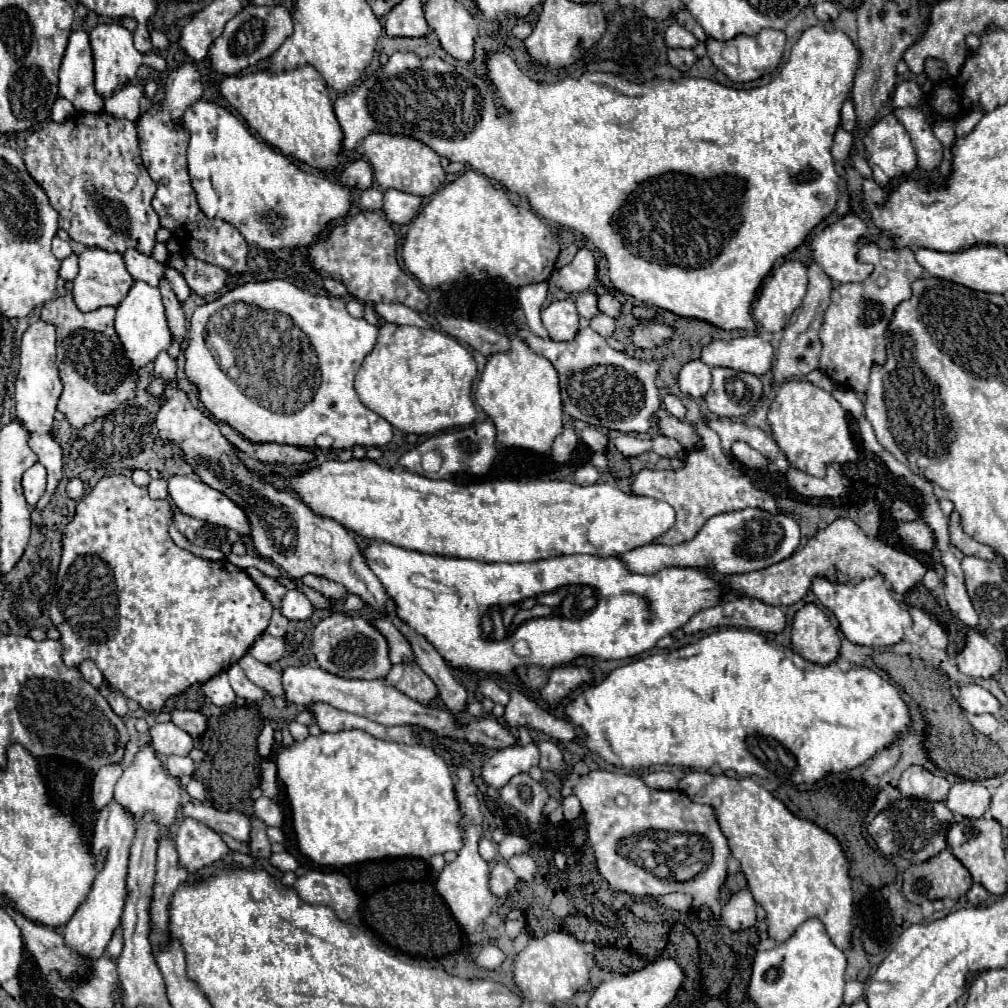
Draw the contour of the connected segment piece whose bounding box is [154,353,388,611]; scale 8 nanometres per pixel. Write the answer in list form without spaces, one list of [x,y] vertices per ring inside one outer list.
[[[160,353],[156,357],[154,373],[168,381],[168,401],[160,407],[156,417],[160,437],[180,447],[184,459],[188,463],[194,463],[194,471],[206,485],[210,485],[216,491],[222,491],[246,511],[252,523],[250,539],[256,551],[262,557],[272,559],[272,563],[282,567],[284,573],[292,579],[300,579],[308,573],[328,577],[336,583],[342,583],[350,593],[362,597],[372,609],[382,611],[384,603],[388,601],[388,595],[378,577],[364,563],[360,547],[356,545],[352,533],[348,533],[340,523],[332,519],[314,515],[298,497],[274,489],[272,485],[264,483],[254,471],[250,471],[234,455],[234,447],[226,441],[226,437],[222,437],[216,421],[212,421],[200,409],[192,407],[188,397],[182,391],[174,389],[176,361],[168,353]]]

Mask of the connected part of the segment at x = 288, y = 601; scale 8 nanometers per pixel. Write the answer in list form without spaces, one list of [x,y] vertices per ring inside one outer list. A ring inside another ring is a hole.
[[[288,591],[280,601],[280,613],[294,621],[304,621],[312,615],[314,607],[302,591]]]

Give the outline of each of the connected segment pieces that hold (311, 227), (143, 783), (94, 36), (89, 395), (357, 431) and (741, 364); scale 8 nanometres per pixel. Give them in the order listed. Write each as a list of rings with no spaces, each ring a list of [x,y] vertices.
[[[204,99],[196,101],[192,107],[184,111],[178,129],[188,131],[190,135],[188,169],[192,187],[198,195],[200,209],[208,215],[208,219],[222,219],[234,225],[248,243],[254,243],[262,249],[306,247],[320,235],[320,231],[332,219],[344,217],[350,209],[350,193],[346,187],[300,171],[286,155],[282,155],[272,145],[264,143],[260,137],[252,135],[250,129],[238,117],[234,117],[228,109],[216,103]]]
[[[146,745],[136,755],[136,761],[128,769],[124,769],[124,775],[120,777],[114,791],[114,801],[120,803],[120,807],[124,807],[136,821],[144,819],[146,813],[156,815],[156,823],[160,823],[160,833],[164,835],[164,831],[170,831],[176,821],[176,813],[180,807],[180,785],[164,771],[162,761],[160,757],[156,757],[152,747]]]
[[[118,23],[96,25],[90,31],[90,45],[92,45],[92,53],[94,53],[94,73],[96,73],[94,87],[100,95],[108,95],[108,93],[114,93],[116,89],[124,87],[128,81],[134,79],[138,67],[142,65],[142,55],[134,49],[132,33]]]
[[[64,295],[64,297],[56,297],[48,303],[44,303],[40,317],[44,321],[56,325],[56,335],[58,335],[58,341],[56,341],[58,359],[56,361],[58,361],[60,377],[62,377],[62,383],[64,383],[64,391],[60,395],[58,409],[64,413],[66,421],[74,429],[82,429],[84,425],[92,423],[94,419],[112,413],[114,409],[118,409],[120,405],[124,405],[124,403],[128,403],[130,399],[136,397],[136,383],[140,379],[140,373],[136,369],[132,369],[128,359],[124,359],[124,347],[120,347],[120,337],[116,335],[116,329],[114,329],[116,307],[100,307],[96,311],[82,313],[76,307],[72,295]]]
[[[270,279],[270,281],[250,281],[244,283],[240,287],[230,289],[228,293],[220,295],[218,299],[204,303],[200,307],[196,307],[192,319],[190,319],[190,329],[188,329],[188,345],[184,349],[184,357],[186,357],[186,377],[198,387],[200,393],[200,401],[204,403],[204,407],[222,423],[228,423],[230,427],[234,427],[240,435],[244,435],[248,441],[256,441],[256,443],[286,443],[286,445],[294,445],[294,447],[306,447],[312,449],[316,443],[318,435],[330,435],[334,439],[334,449],[350,449],[354,445],[362,445],[362,447],[384,447],[390,439],[392,439],[392,425],[382,419],[380,415],[376,415],[374,411],[370,411],[368,407],[364,407],[354,391],[354,375],[358,373],[364,357],[374,349],[378,337],[378,327],[370,325],[366,319],[356,319],[346,311],[346,301],[344,299],[336,299],[336,297],[326,297],[326,295],[310,295],[308,291],[302,291],[298,287],[294,287],[288,281],[282,279]]]
[[[746,335],[732,341],[712,341],[702,349],[700,361],[708,367],[730,367],[760,377],[772,369],[774,351],[762,337]]]

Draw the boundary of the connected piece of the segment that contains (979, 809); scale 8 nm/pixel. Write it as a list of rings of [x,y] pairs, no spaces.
[[[960,781],[952,785],[946,805],[956,817],[978,819],[990,805],[990,791],[980,781]]]

